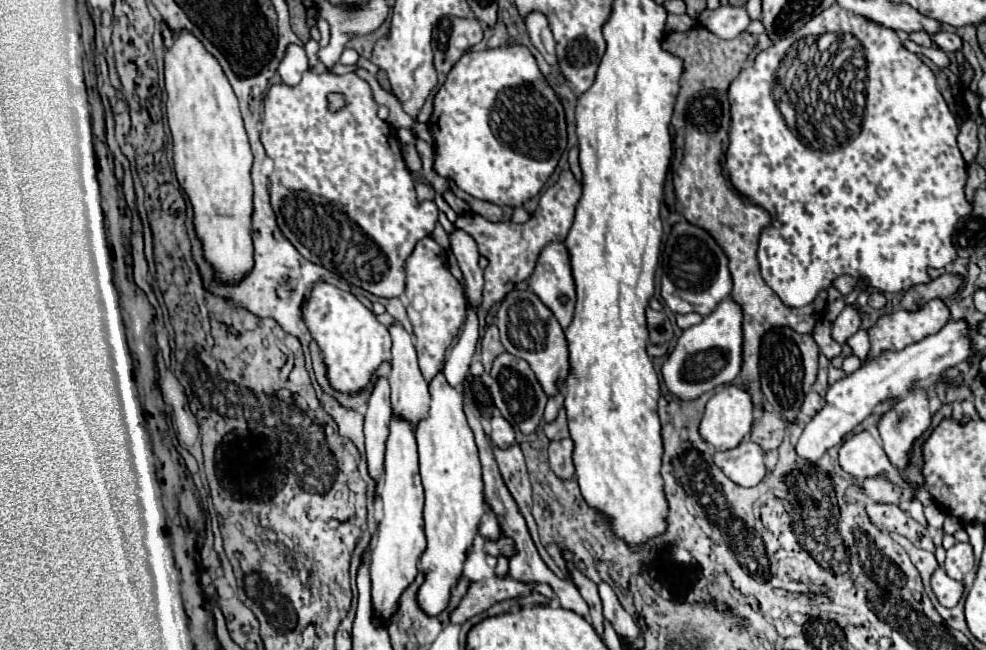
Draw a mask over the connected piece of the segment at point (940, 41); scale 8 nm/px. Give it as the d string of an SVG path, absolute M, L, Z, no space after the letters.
M940 31L934 35L934 43L946 51L946 53L956 53L956 51L962 51L962 39L954 33L948 33L948 31Z

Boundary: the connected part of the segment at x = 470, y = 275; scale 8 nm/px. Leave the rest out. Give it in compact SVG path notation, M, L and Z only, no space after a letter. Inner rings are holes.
M454 229L450 233L450 243L452 243L452 253L458 259L458 265L464 273L466 279L466 299L472 307L478 307L482 301L482 269L478 267L478 247L474 245L474 239L468 233L462 233L462 229Z

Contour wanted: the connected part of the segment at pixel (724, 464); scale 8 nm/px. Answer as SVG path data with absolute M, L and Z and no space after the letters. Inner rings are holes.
M744 439L738 447L714 453L714 463L730 477L734 483L742 487L752 487L762 481L766 475L766 465L764 465L764 449L750 441Z

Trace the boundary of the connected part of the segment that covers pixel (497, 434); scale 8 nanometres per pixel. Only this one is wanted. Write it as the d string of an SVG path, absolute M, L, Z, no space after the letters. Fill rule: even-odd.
M502 415L492 417L490 439L492 439L498 447L502 447L502 449L506 449L506 447L512 445L512 441L514 441L514 429L512 429L512 425L510 425Z

